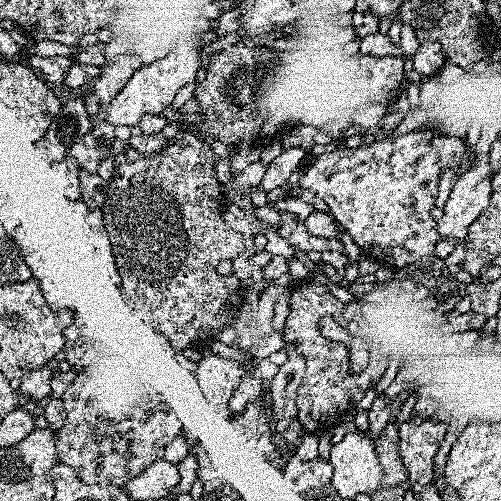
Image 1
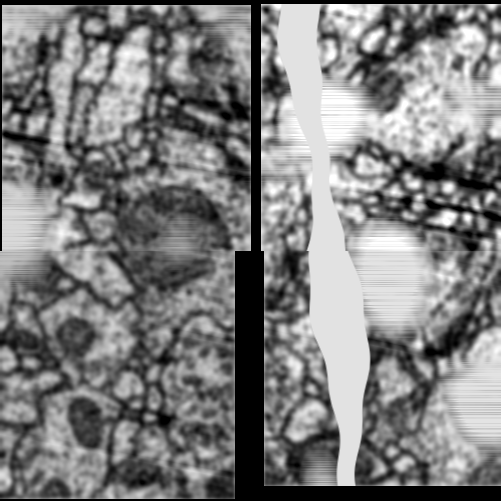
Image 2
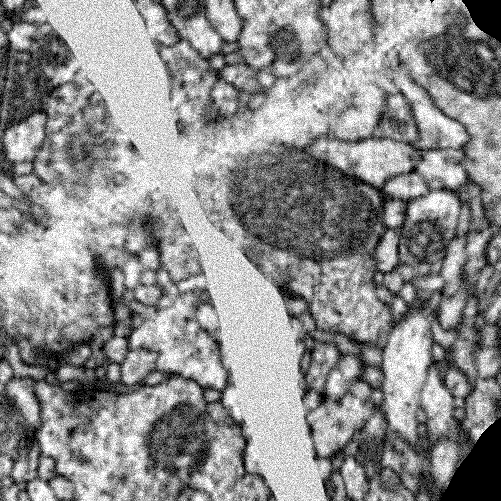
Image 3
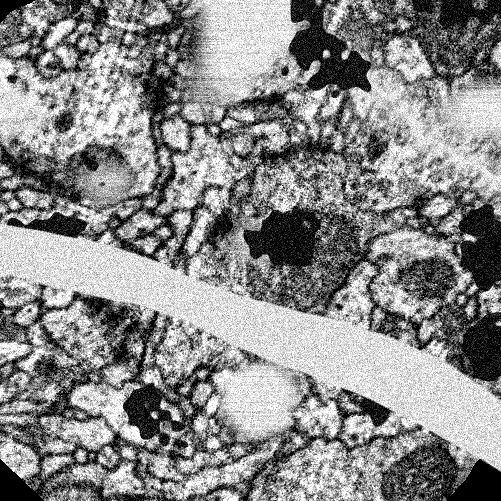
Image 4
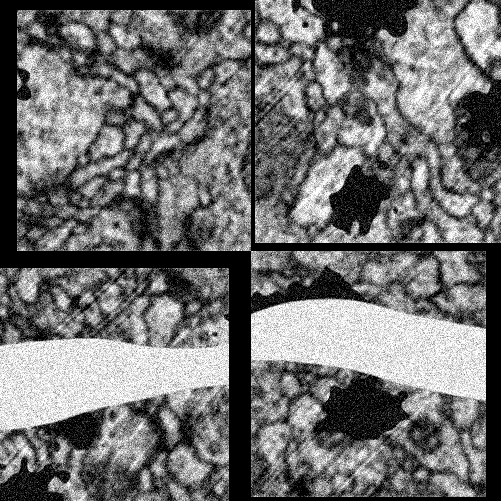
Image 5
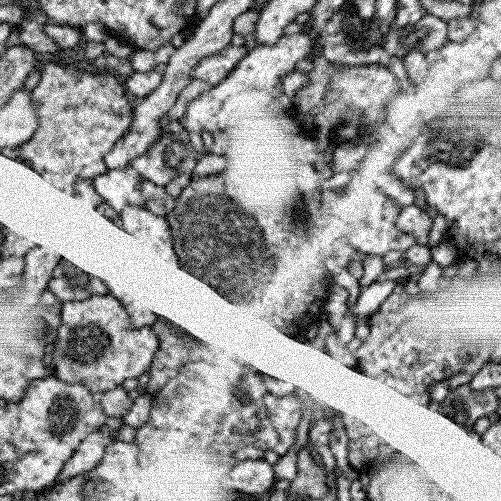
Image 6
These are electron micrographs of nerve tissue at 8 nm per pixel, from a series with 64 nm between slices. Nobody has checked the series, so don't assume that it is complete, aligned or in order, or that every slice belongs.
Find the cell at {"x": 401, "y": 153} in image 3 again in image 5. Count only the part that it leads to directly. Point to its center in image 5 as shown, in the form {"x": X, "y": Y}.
{"x": 330, "y": 178}

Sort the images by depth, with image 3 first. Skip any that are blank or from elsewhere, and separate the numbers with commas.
3, 4, 6, 2, 1, 5

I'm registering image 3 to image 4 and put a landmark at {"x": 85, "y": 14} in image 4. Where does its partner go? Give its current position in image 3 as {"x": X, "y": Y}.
{"x": 19, "y": 471}

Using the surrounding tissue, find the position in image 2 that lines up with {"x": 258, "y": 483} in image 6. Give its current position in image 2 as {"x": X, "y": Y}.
{"x": 317, "y": 419}

